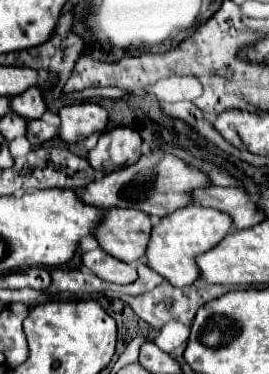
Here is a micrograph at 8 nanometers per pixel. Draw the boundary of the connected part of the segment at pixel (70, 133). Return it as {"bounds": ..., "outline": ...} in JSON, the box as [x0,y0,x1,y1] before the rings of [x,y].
{"bounds":[59,104,109,144],"outline":[[[71,104],[59,110],[61,118],[61,138],[69,144],[83,140],[95,132],[103,132],[109,116],[107,110],[101,108],[99,104]]]}

